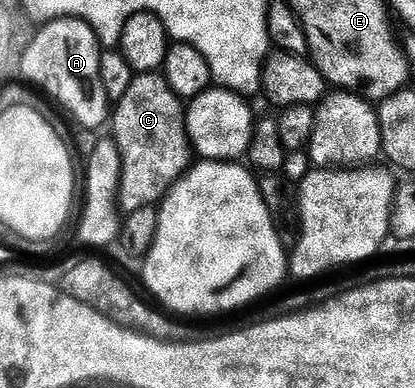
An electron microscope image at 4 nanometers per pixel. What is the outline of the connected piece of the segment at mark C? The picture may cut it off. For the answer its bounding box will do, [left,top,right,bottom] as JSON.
[111,71,191,214]

